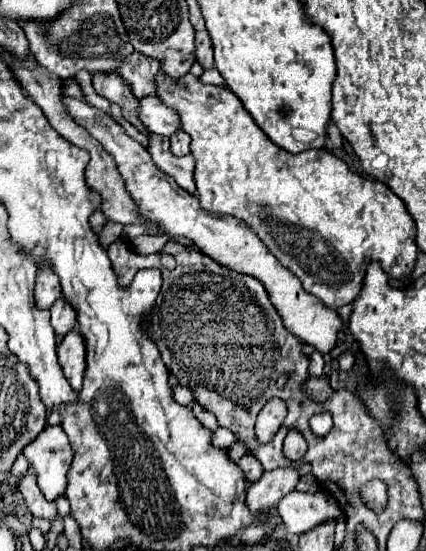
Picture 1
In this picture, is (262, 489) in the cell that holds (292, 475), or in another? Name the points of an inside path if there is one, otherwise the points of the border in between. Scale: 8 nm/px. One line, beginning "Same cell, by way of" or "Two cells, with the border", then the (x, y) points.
Same cell, by way of (263, 484)

